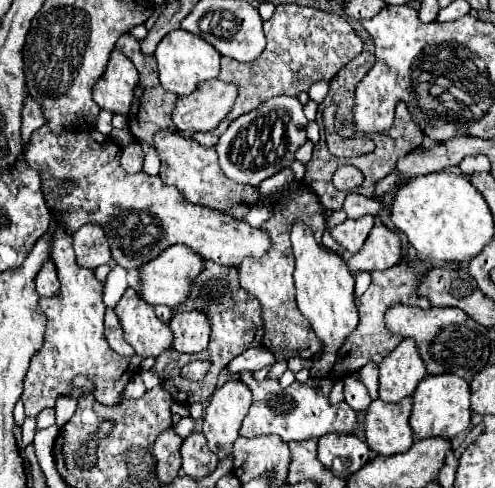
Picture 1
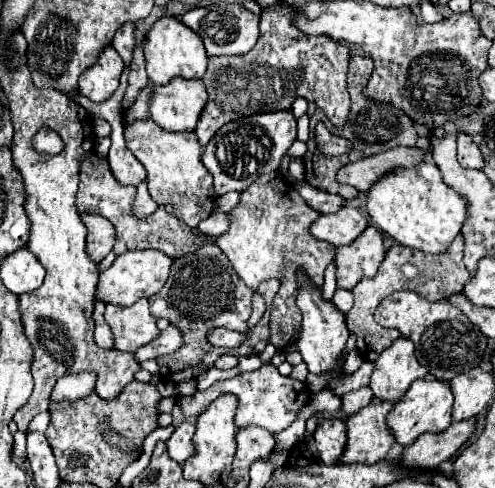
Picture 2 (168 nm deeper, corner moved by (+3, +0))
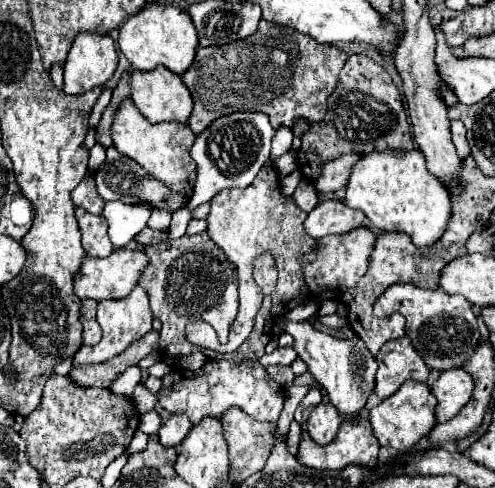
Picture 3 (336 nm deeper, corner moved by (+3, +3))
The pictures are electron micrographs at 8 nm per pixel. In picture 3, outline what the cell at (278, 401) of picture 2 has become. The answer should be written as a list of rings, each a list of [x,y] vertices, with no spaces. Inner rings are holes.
[[[213,359],[205,361],[205,365],[195,371],[173,369],[161,377],[161,381],[161,393],[157,393],[159,405],[169,413],[185,411],[193,425],[205,417],[221,417],[229,407],[239,407],[257,421],[277,421],[285,401],[285,391],[275,381],[265,379],[261,363],[251,359],[245,359],[241,363]]]

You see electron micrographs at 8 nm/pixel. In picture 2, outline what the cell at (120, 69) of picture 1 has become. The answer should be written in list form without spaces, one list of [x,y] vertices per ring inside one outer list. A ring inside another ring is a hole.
[[[107,46],[91,68],[87,68],[79,78],[79,92],[93,102],[105,102],[113,96],[119,86],[119,76],[123,72],[123,60],[113,46]]]

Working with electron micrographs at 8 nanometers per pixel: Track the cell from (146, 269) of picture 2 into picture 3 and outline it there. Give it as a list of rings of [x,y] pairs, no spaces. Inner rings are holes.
[[[115,249],[109,257],[97,259],[97,257],[83,257],[81,269],[73,281],[75,295],[79,299],[123,299],[129,295],[133,285],[139,283],[139,277],[147,265],[147,255],[143,251],[131,251],[131,249]]]

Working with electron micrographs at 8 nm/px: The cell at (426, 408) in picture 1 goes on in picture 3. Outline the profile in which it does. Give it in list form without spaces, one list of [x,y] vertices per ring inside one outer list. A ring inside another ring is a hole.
[[[405,381],[393,397],[383,399],[379,405],[369,409],[369,423],[373,427],[373,435],[377,437],[381,447],[391,447],[399,453],[405,453],[413,449],[419,439],[423,439],[435,425],[435,405],[437,399],[433,397],[431,389],[425,383],[415,383],[415,381]]]

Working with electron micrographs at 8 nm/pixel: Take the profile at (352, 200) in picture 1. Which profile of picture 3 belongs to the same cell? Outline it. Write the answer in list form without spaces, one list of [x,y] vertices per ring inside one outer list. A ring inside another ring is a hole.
[[[303,179],[303,181],[297,185],[297,189],[295,189],[295,193],[293,193],[293,201],[295,201],[295,205],[297,205],[299,209],[303,209],[305,213],[309,213],[309,211],[319,203],[317,191],[315,191],[315,187],[313,187],[313,183],[311,183],[309,179]]]

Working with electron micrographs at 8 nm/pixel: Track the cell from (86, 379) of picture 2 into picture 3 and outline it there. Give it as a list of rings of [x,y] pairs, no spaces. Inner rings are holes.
[[[137,285],[129,297],[125,299],[117,299],[117,301],[99,301],[97,303],[97,323],[103,329],[103,339],[97,345],[87,345],[81,347],[75,353],[73,363],[103,363],[109,357],[115,357],[117,353],[125,351],[133,341],[141,339],[147,331],[151,331],[151,321],[153,321],[153,313],[149,309],[149,297],[145,293],[145,289],[141,285]]]

